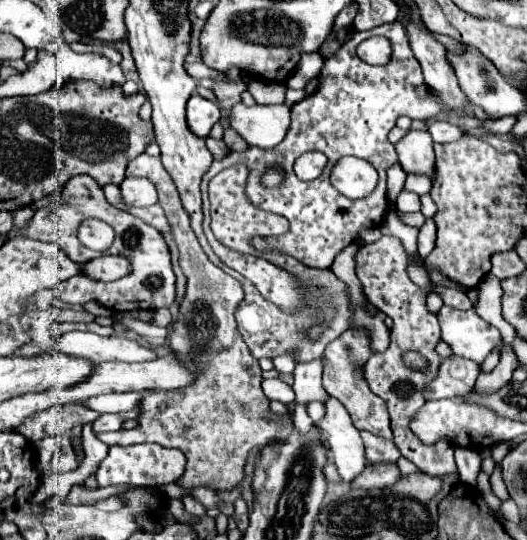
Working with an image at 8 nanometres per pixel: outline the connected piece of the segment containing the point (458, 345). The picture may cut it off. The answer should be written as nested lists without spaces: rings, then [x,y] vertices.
[[[442,306],[438,310],[440,320],[440,338],[450,346],[456,356],[476,360],[478,364],[502,344],[500,332],[484,322],[472,308],[470,310],[456,310],[450,306]]]

